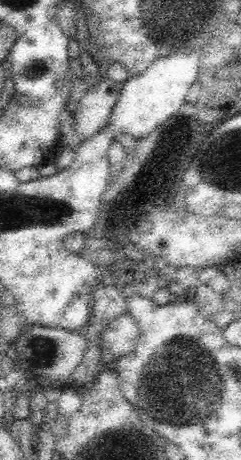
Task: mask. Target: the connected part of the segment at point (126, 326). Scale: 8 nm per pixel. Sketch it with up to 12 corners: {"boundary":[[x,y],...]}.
{"boundary":[[127,313],[115,318],[99,338],[105,360],[133,352],[140,329]]}

